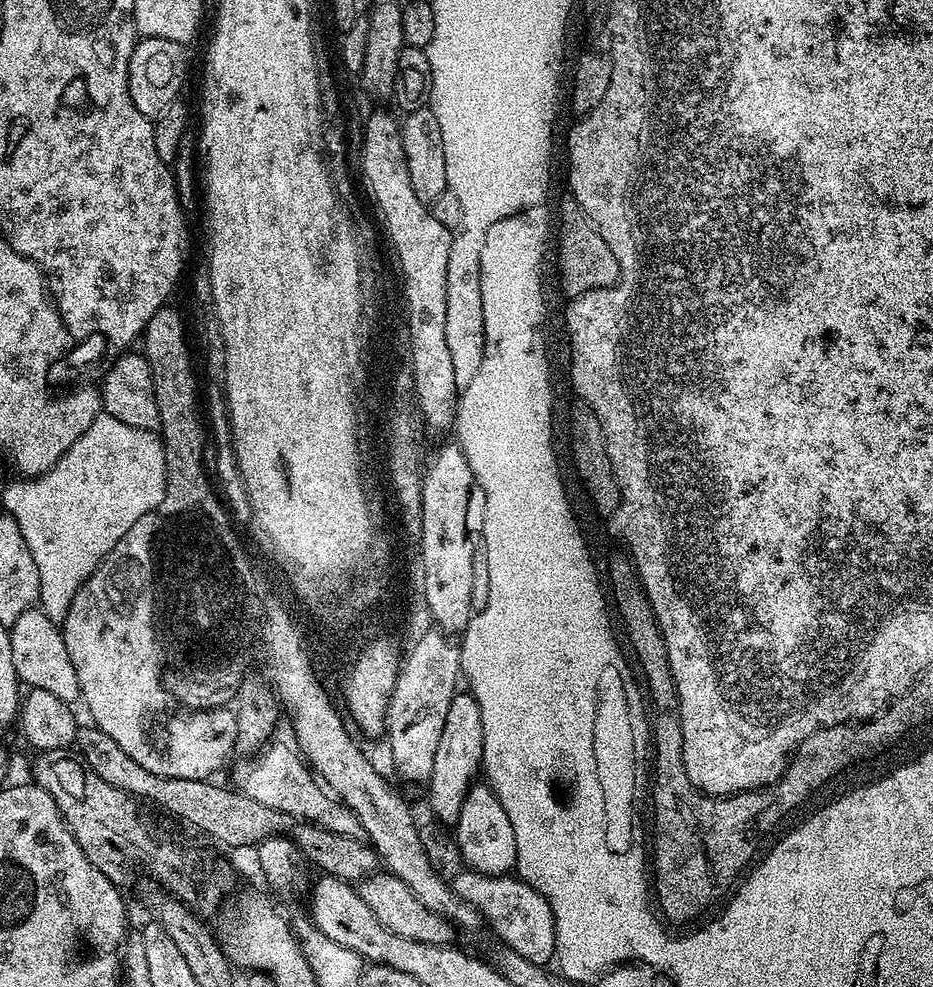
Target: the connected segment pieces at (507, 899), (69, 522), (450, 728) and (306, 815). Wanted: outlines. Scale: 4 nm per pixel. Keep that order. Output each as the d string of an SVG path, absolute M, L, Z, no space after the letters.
M461 870L450 883L454 894L474 906L474 910L480 913L481 921L492 927L503 947L513 948L515 952L522 954L522 958L526 958L526 962L541 966L553 963L556 954L554 914L546 898L542 898L542 894L534 890L534 886L530 886L516 874L491 876L471 870Z
M101 414L58 458L53 468L41 476L16 478L13 484L4 488L4 508L7 515L18 522L30 554L34 554L34 566L38 566L40 579L40 599L38 607L54 621L63 621L70 610L70 602L79 588L94 574L94 570L114 550L114 546L142 518L142 514L156 512L166 490L166 460L163 457L163 442L154 432L138 430L118 422L118 418Z
M457 691L456 697L450 702L450 711L446 714L446 726L442 726L442 738L438 741L438 751L434 754L434 770L426 782L428 804L439 823L445 826L455 825L468 789L481 775L483 763L482 714L478 710L478 702L471 692Z
M269 743L259 754L245 759L248 760L245 764L237 766L235 787L245 796L254 798L254 802L262 802L262 806L282 810L295 816L297 821L311 822L334 834L346 834L356 840L364 840L364 827L358 822L356 815L317 779L299 751L295 747L287 748L284 744L276 743Z

